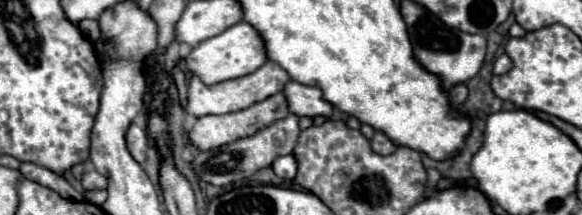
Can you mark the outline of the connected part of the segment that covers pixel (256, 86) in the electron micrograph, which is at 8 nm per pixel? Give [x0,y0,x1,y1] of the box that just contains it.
[185,60,289,116]

